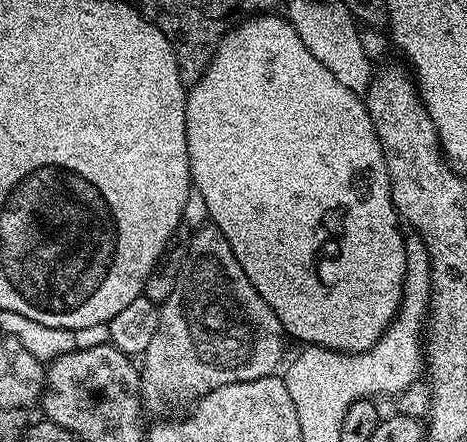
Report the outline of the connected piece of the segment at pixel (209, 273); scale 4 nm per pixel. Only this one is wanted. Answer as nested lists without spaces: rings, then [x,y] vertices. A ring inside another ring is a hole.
[[[204,223],[193,235],[188,245],[188,258],[180,274],[175,274],[170,295],[159,306],[159,312],[154,339],[142,354],[142,401],[147,408],[148,405],[160,409],[179,401],[191,402],[218,387],[271,377],[277,372],[276,364],[280,361],[285,341],[278,315],[274,315],[266,299],[258,295],[218,226]]]

